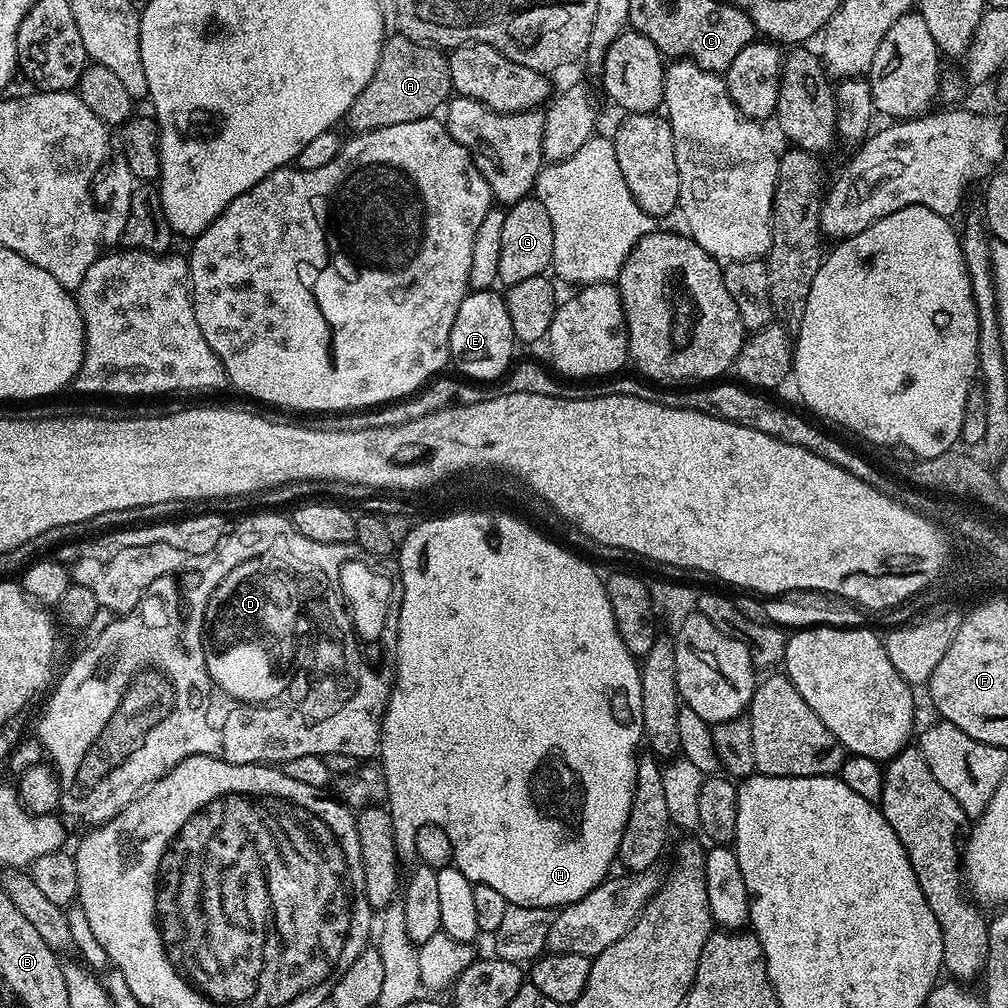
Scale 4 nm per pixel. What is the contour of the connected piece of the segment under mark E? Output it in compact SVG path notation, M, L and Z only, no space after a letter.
M496 290L469 291L462 306L458 306L458 314L454 314L454 326L450 326L448 355L454 368L456 364L461 372L457 373L472 382L503 377L513 367L512 351L515 348L518 348L518 341L510 326L503 295Z

